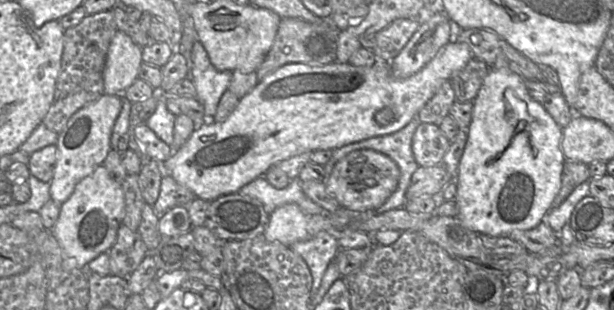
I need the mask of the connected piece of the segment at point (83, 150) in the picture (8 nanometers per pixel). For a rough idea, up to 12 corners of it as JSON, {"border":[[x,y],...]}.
{"border":[[102,94],[56,142],[50,197],[63,204],[102,166],[121,112]]}

